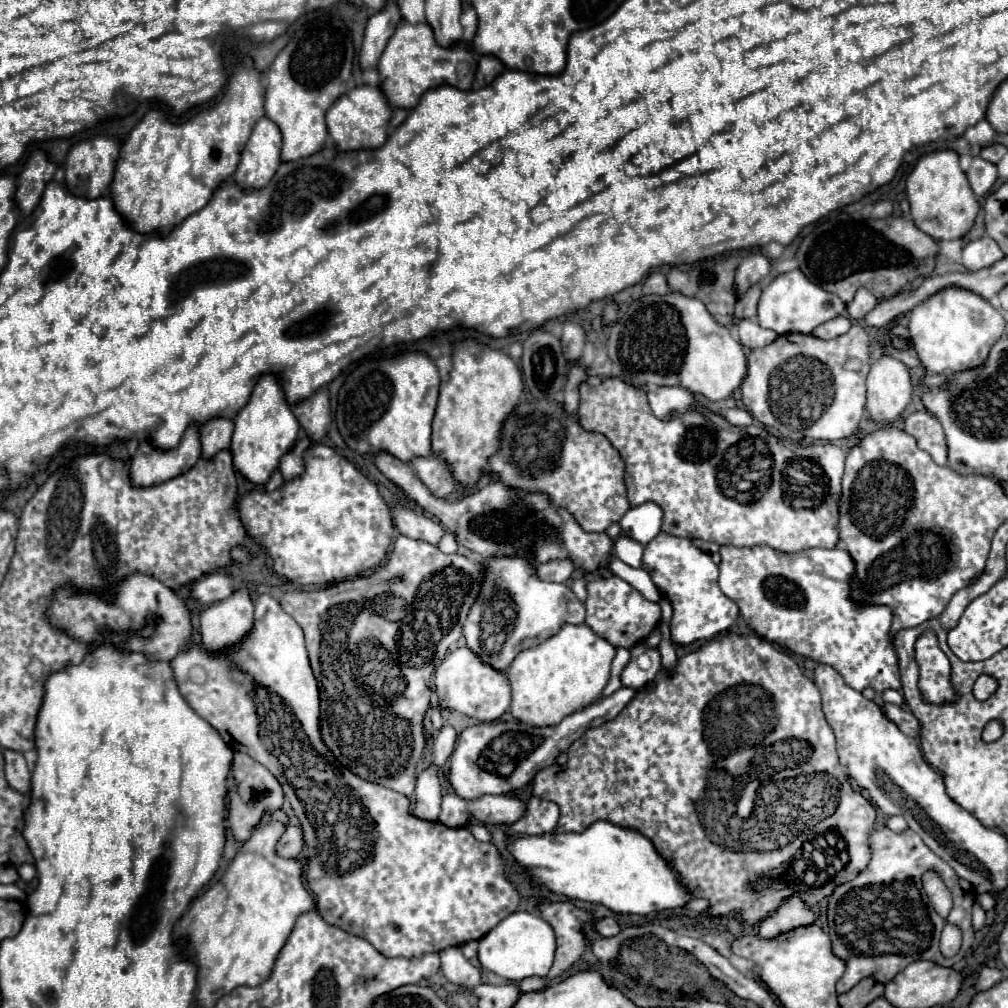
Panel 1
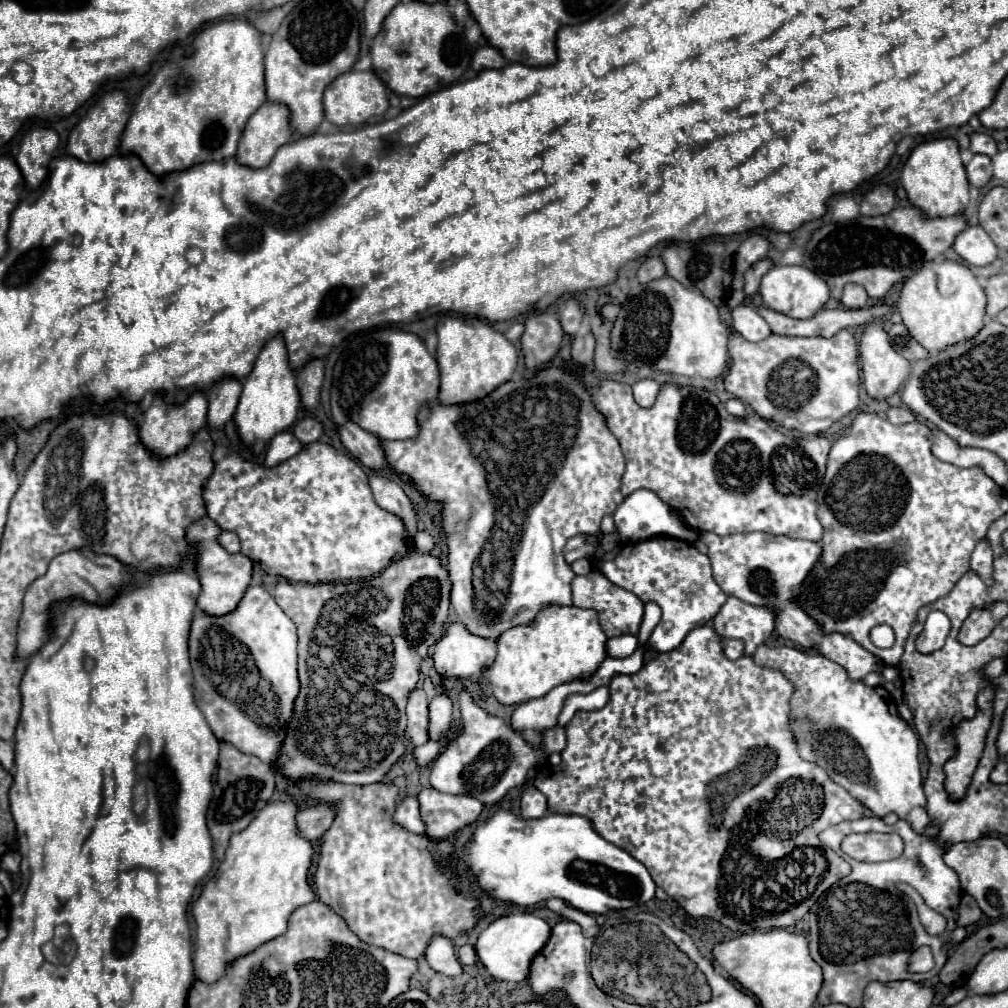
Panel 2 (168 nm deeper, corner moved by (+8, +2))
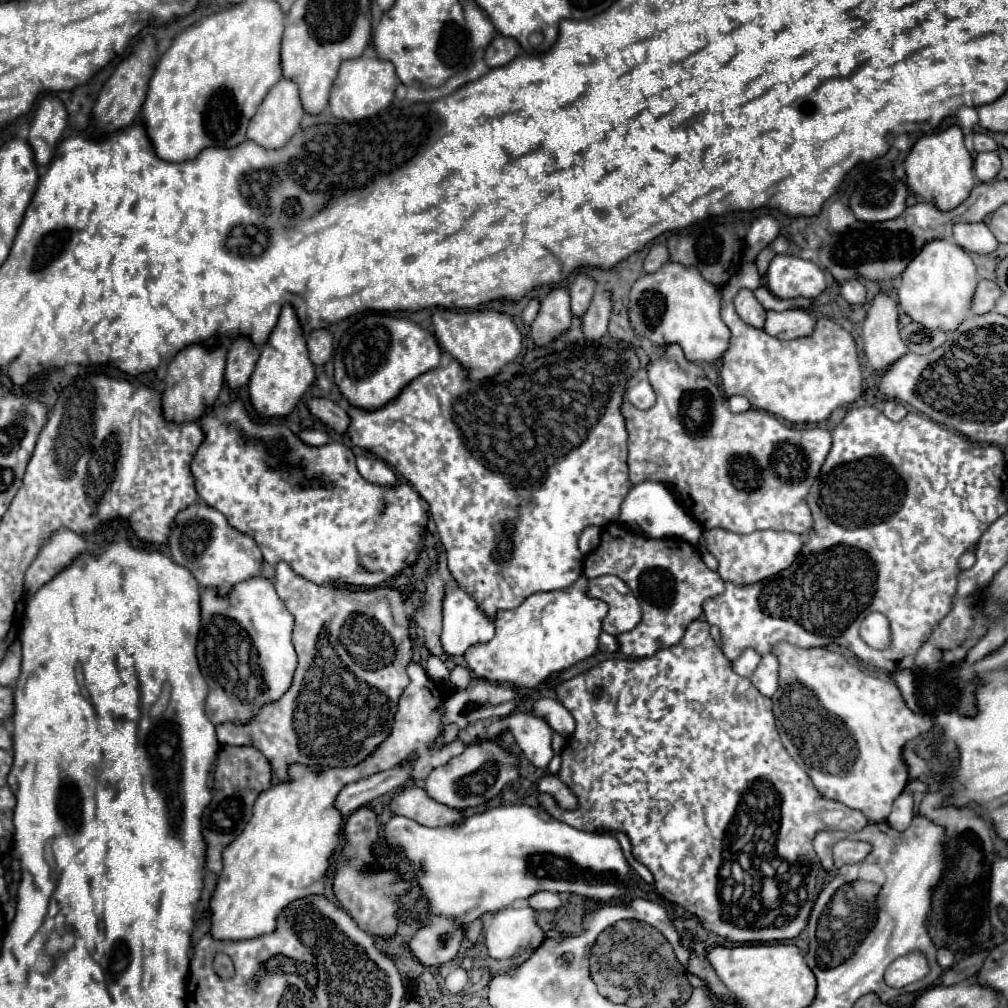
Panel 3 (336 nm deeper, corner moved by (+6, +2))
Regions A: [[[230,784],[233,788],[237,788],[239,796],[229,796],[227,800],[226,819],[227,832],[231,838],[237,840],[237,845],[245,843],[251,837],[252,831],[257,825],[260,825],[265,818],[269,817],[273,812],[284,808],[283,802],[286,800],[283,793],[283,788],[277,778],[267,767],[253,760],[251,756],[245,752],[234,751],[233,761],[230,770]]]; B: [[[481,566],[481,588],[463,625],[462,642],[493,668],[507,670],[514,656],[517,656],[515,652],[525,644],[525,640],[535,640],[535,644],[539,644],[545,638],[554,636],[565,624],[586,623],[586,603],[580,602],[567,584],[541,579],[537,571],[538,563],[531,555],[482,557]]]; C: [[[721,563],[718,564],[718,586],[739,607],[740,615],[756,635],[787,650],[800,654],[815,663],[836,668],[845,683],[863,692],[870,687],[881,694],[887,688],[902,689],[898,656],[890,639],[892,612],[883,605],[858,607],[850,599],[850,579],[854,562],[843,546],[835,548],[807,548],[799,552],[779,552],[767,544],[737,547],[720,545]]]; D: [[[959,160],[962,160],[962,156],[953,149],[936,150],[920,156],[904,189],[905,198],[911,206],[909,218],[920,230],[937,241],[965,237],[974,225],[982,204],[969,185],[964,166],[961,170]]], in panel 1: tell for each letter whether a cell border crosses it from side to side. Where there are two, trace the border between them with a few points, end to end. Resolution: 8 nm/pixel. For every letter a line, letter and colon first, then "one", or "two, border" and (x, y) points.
A: one
B: one
C: one
D: one

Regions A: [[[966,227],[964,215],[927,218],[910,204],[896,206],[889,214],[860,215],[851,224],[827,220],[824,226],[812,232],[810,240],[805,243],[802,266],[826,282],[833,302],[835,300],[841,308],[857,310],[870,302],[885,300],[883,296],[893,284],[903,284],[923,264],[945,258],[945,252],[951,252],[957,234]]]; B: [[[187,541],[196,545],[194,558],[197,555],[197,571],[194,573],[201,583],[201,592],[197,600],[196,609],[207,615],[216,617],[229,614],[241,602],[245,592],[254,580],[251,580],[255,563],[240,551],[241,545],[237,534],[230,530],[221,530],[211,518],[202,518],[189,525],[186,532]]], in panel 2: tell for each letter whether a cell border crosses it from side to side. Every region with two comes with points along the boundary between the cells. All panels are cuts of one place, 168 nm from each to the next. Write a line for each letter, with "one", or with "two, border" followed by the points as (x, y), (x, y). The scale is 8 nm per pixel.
A: two, border (871, 301), (866, 291), (860, 285), (848, 282), (843, 287), (839, 302)
B: two, border (221, 530), (216, 536), (218, 543), (231, 553), (240, 551)

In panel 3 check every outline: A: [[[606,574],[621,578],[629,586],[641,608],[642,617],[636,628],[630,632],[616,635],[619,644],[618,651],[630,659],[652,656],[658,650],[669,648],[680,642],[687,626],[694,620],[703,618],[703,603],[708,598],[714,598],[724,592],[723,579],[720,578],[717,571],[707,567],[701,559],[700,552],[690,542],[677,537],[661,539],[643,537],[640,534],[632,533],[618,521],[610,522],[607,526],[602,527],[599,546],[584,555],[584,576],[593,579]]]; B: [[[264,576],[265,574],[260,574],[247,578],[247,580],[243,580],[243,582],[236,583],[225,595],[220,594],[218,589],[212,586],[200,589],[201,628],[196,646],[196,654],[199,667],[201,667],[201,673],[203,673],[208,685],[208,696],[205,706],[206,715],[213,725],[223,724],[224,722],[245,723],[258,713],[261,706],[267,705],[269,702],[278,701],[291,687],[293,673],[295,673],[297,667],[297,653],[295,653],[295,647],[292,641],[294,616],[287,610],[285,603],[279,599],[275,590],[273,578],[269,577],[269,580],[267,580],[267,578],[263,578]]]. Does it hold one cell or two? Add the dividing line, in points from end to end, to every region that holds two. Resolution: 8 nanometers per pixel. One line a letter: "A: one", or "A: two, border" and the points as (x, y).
A: one
B: one

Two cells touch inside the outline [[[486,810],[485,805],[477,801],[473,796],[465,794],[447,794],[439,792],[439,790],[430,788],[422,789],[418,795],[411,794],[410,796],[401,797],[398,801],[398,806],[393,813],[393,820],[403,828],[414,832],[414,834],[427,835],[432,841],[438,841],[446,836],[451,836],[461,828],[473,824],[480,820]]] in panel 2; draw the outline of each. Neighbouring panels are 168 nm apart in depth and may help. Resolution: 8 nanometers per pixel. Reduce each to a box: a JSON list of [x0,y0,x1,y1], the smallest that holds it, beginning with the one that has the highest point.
[[417,788,485,841],[393,795,426,835]]

